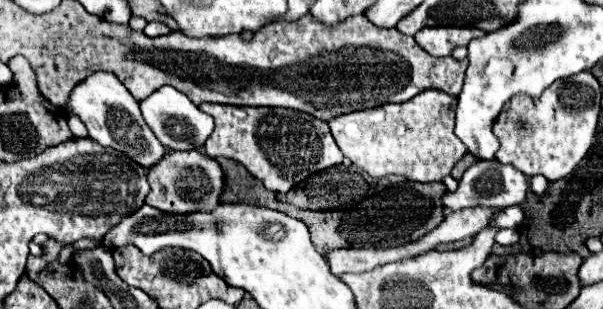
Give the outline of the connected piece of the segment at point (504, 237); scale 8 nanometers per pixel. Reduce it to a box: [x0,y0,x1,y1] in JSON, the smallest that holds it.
[495,228,520,246]

